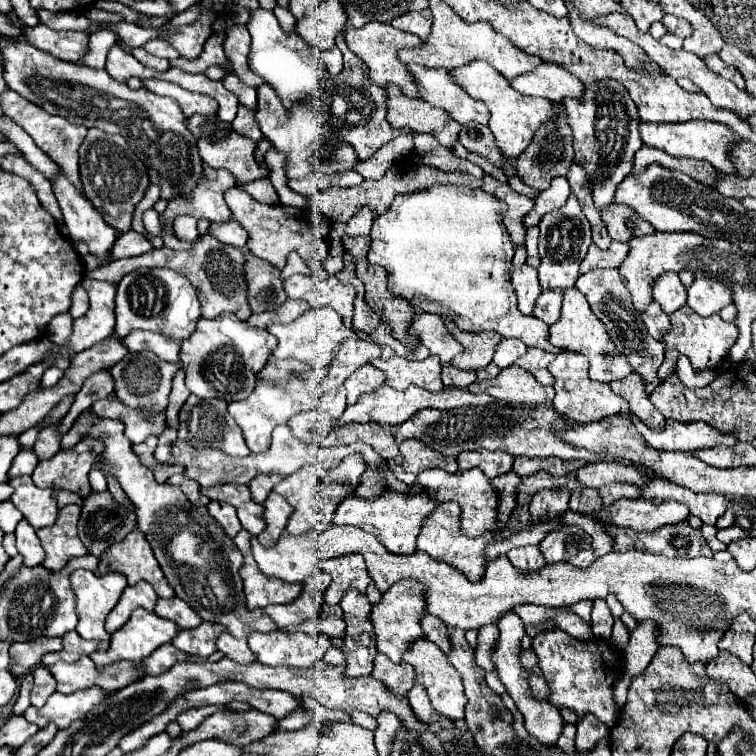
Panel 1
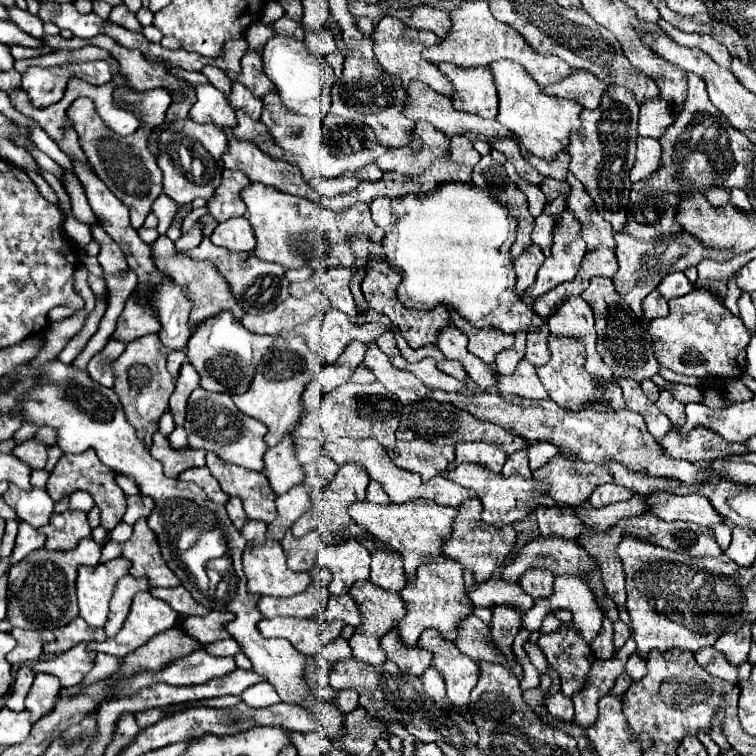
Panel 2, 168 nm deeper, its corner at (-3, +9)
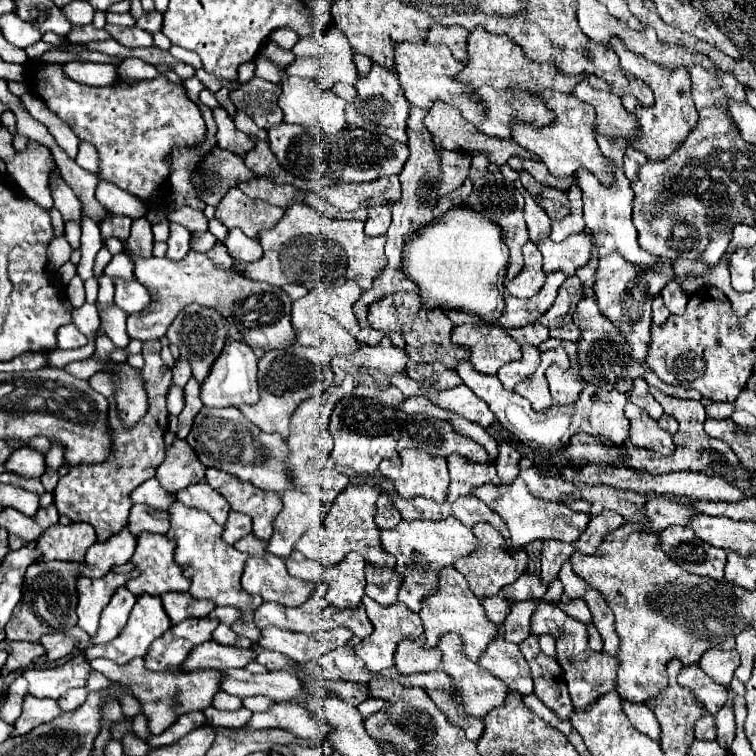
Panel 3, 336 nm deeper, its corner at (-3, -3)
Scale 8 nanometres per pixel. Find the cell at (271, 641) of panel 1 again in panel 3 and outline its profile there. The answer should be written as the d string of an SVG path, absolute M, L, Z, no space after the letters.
M267 626L261 630L259 646L265 650L281 652L295 662L313 662L323 654L339 646L345 646L351 636L353 634L347 628L335 628L329 632L315 632L315 634L299 634Z

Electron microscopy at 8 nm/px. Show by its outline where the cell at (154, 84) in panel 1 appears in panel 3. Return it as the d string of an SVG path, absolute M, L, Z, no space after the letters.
M221 106L213 108L213 118L217 124L217 146L223 150L229 150L229 152L235 152L239 156L245 156L245 152L253 146L249 136L235 128L233 120Z

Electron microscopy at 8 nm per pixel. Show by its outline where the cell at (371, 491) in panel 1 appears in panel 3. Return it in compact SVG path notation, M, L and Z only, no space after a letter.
M381 494L377 500L377 508L375 508L375 522L381 530L385 528L395 528L401 522L401 514L393 508L391 500L387 494Z

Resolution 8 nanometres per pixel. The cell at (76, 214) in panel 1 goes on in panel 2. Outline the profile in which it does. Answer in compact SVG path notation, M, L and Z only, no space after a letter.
M91 226L95 242L101 244L101 254L97 256L101 262L101 268L107 276L123 276L129 266L125 264L125 254L121 248L111 240L111 236L101 226Z

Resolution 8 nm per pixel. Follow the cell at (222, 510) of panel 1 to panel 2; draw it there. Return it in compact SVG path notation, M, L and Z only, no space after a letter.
M231 498L231 500L225 504L225 508L227 508L229 520L233 522L233 526L235 526L237 530L241 530L243 524L247 522L247 516L245 516L245 512L243 512L243 504L241 504L241 500L239 500L239 498Z

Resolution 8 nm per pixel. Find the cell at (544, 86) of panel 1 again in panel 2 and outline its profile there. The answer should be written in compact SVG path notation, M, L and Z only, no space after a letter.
M579 70L579 72L571 74L569 78L557 82L553 86L547 86L545 92L553 94L553 96L559 96L559 98L577 100L585 108L595 110L601 104L601 96L603 96L605 88L607 88L605 82L597 80L593 74L589 74L585 70Z

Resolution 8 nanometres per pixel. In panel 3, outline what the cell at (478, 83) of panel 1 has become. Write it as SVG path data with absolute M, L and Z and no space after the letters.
M545 90L539 98L545 102L549 112L553 112L553 120L549 124L545 124L543 128L533 128L531 124L515 120L511 138L519 146L537 154L539 160L549 168L549 172L555 178L567 178L567 176L573 176L577 168L587 168L601 180L601 184L611 184L613 168L603 158L603 154L595 142L595 124L593 124L595 110L593 110L593 106L577 100L573 94L559 94L559 92L549 92L549 90Z

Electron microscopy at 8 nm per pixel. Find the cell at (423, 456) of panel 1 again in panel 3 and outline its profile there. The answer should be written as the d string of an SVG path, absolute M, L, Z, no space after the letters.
M405 448L399 452L401 466L391 466L383 462L381 472L393 480L395 490L403 498L425 496L435 502L443 502L449 486L447 460L441 456L429 456L415 448Z

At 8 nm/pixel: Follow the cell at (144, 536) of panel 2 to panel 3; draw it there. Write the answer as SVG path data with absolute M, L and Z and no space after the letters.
M151 532L139 534L137 536L137 548L135 548L135 554L131 558L131 564L133 564L133 568L139 570L139 576L131 578L125 584L127 590L131 590L135 596L141 596L141 594L161 596L165 592L187 592L189 586L191 586L191 582L183 576L181 568L175 564L173 550L175 550L175 542L169 540L167 536L151 534Z

